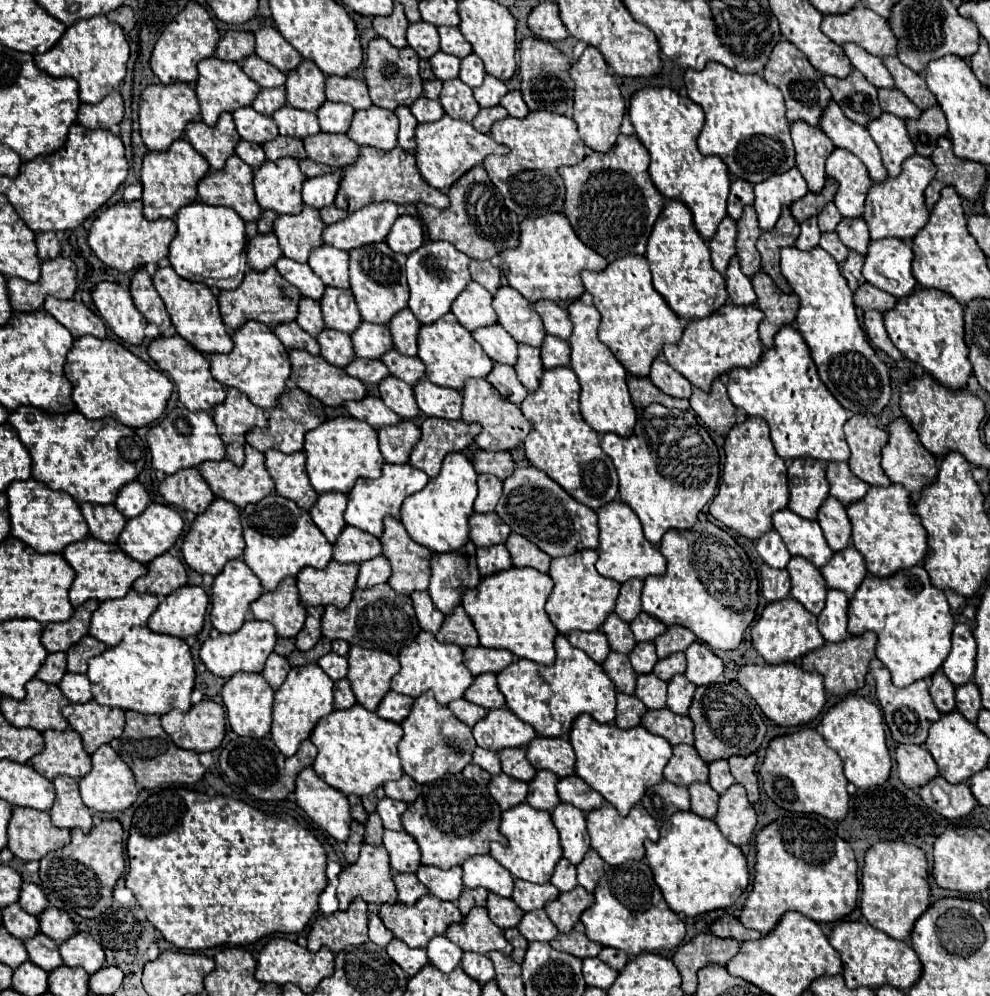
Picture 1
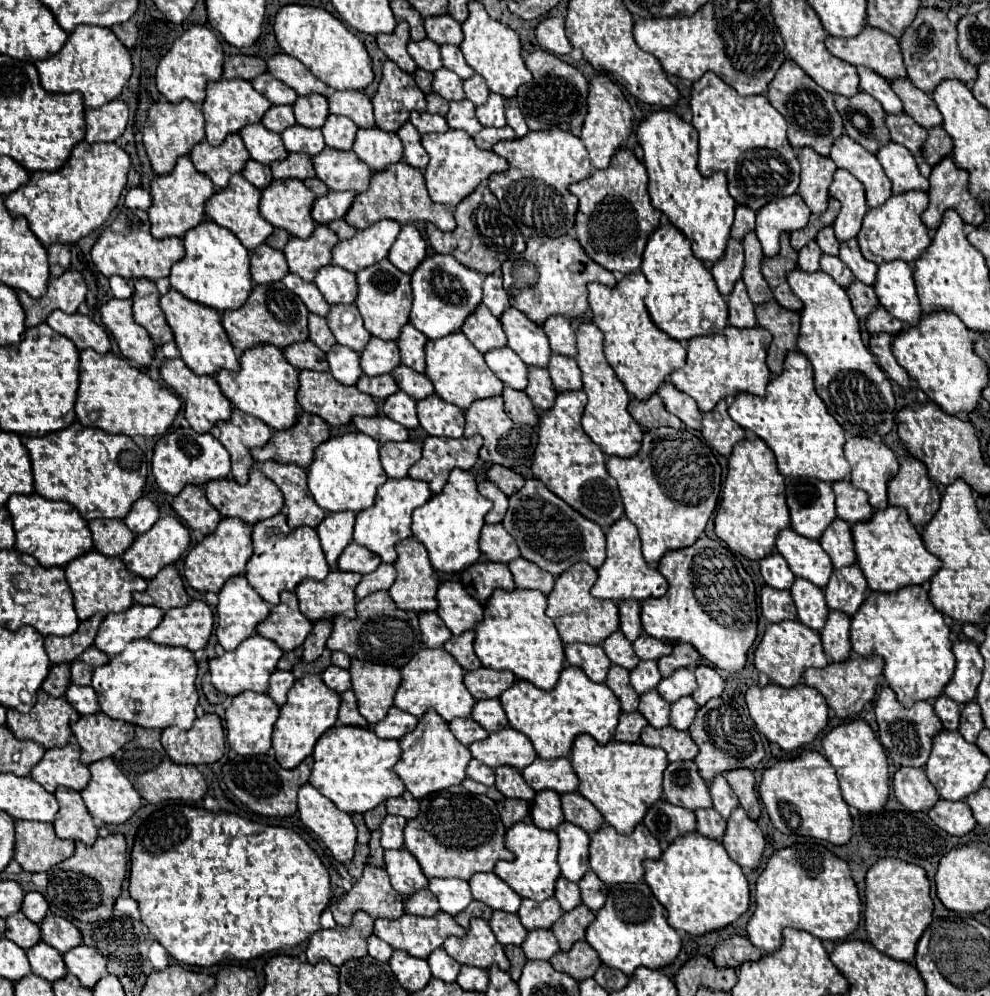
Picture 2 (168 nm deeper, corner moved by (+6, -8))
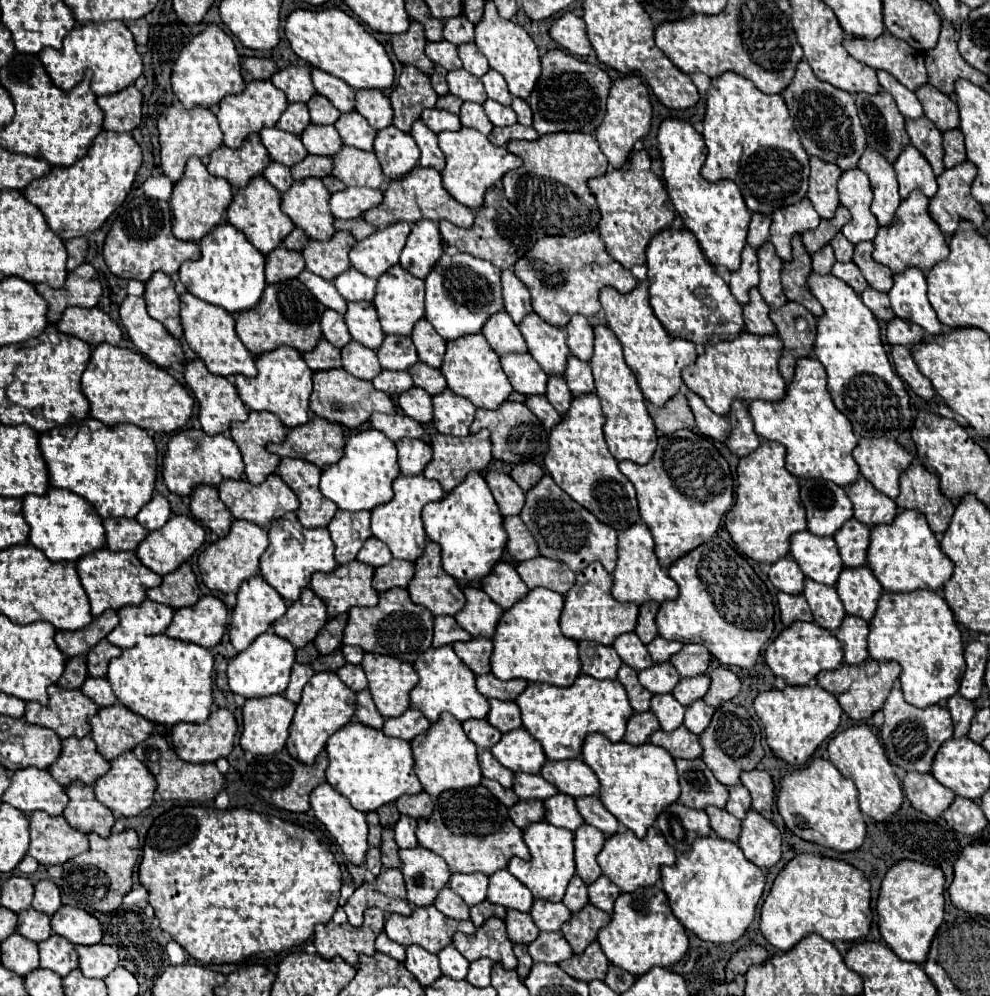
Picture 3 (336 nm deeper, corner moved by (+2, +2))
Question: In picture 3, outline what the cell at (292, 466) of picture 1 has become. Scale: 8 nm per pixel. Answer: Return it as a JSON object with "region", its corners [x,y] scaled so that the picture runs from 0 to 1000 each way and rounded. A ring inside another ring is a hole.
{"region":[[[289,459],[281,465],[281,477],[287,481],[287,485],[299,495],[303,509],[299,513],[303,525],[311,531],[315,529],[331,529],[333,521],[339,515],[337,503],[325,499],[321,491],[323,483],[323,471],[317,469],[317,465],[307,461]]]}

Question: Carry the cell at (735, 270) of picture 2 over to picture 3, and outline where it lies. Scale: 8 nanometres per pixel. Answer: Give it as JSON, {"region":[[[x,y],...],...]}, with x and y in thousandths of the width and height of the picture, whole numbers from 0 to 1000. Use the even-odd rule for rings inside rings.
{"region":[[[752,246],[747,270],[737,274],[735,286],[737,286],[737,292],[745,304],[754,304],[756,290],[766,286],[766,260],[764,260],[764,252],[758,246]]]}

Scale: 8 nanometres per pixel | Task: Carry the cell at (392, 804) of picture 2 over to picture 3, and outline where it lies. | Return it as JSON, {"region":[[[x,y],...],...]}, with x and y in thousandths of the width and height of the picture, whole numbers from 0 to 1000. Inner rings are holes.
{"region":[[[430,794],[422,796],[422,798],[406,798],[402,804],[400,804],[400,810],[404,816],[408,818],[414,818],[418,822],[424,822],[424,820],[432,820],[436,816],[436,802]]]}

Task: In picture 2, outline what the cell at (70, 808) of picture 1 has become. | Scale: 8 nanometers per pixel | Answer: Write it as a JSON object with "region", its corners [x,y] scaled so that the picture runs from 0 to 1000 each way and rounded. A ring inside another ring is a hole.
{"region":[[[59,790],[55,798],[61,806],[61,814],[55,822],[57,838],[63,842],[85,844],[87,848],[95,848],[99,840],[99,830],[95,828],[95,822],[89,818],[83,798],[65,790]]]}

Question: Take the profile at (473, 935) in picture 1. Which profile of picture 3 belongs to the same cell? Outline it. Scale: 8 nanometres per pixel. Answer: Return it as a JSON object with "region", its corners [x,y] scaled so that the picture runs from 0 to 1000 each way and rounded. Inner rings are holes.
{"region":[[[493,921],[479,939],[459,937],[459,951],[473,963],[481,965],[493,961],[499,967],[507,967],[511,973],[521,971],[521,959],[517,955],[517,945],[511,943],[509,925],[503,921]]]}

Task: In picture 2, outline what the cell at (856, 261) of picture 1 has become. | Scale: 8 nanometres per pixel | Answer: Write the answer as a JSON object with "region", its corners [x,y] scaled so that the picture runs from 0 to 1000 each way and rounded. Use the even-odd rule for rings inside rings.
{"region":[[[863,282],[857,290],[855,290],[859,302],[861,302],[861,308],[865,312],[865,316],[873,322],[881,312],[883,308],[887,308],[887,298],[883,296],[883,290],[879,286],[873,286],[869,282]]]}

